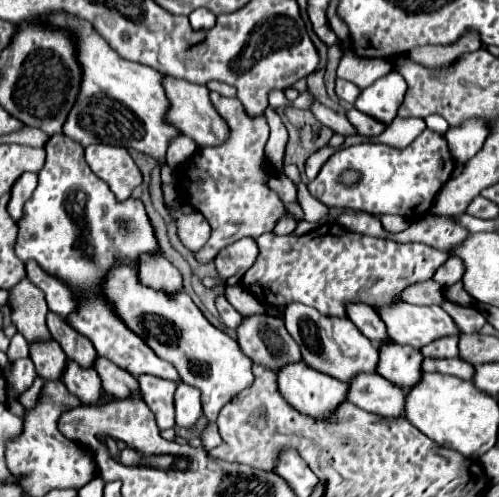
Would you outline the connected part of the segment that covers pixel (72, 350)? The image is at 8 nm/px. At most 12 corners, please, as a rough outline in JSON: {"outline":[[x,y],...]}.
{"outline":[[49,312],[47,328],[67,358],[93,366],[97,352],[83,334]]}

